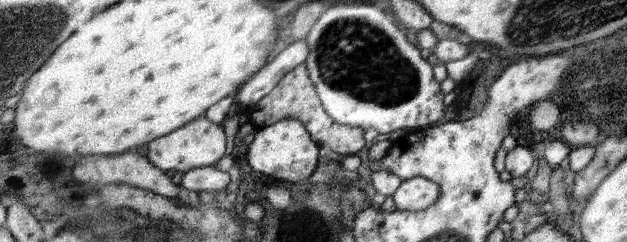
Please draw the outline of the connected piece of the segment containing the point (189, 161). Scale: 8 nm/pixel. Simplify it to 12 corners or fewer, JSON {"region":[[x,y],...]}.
{"region":[[205,115],[151,141],[148,160],[186,172],[225,156],[225,132]]}

